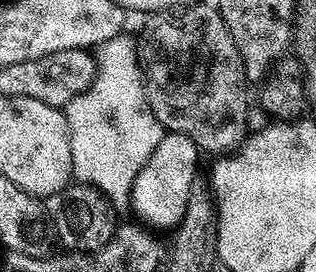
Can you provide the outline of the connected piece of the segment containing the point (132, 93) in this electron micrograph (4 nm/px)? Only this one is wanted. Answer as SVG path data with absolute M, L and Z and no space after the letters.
M128 35L109 39L98 46L95 58L95 78L85 92L77 95L65 107L67 126L73 151L74 180L99 189L116 211L131 203L131 188L149 155L157 151L157 143L165 136L163 124L155 118L147 102L147 87L139 60L137 41Z

